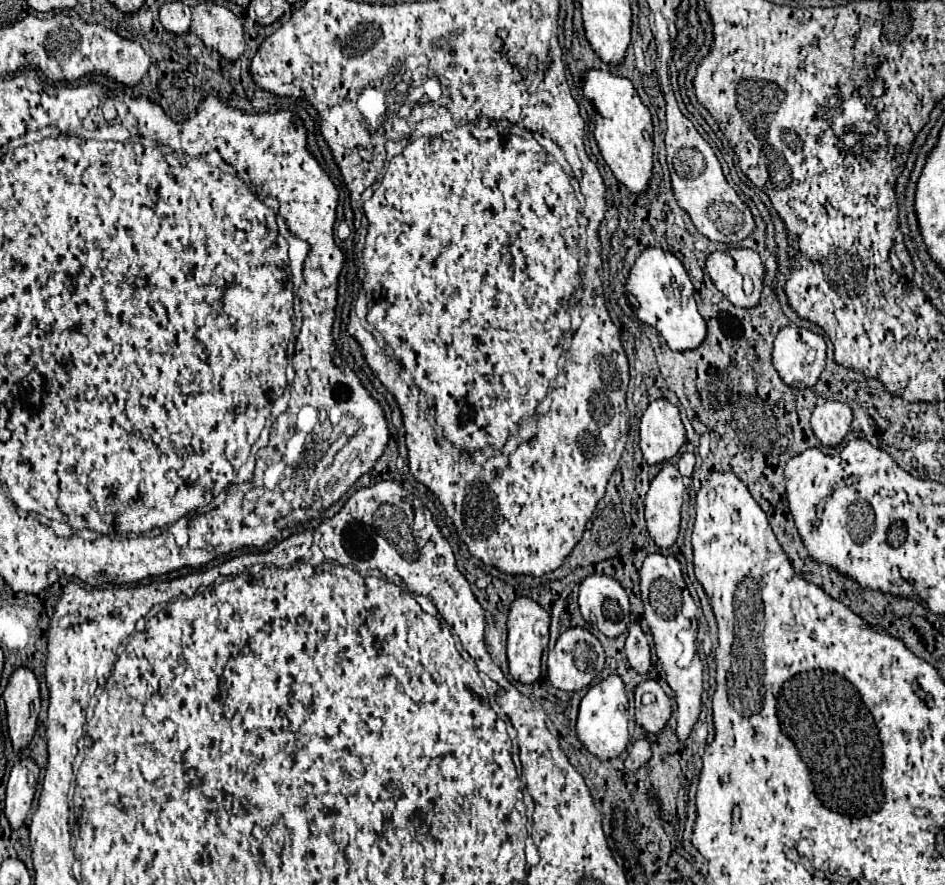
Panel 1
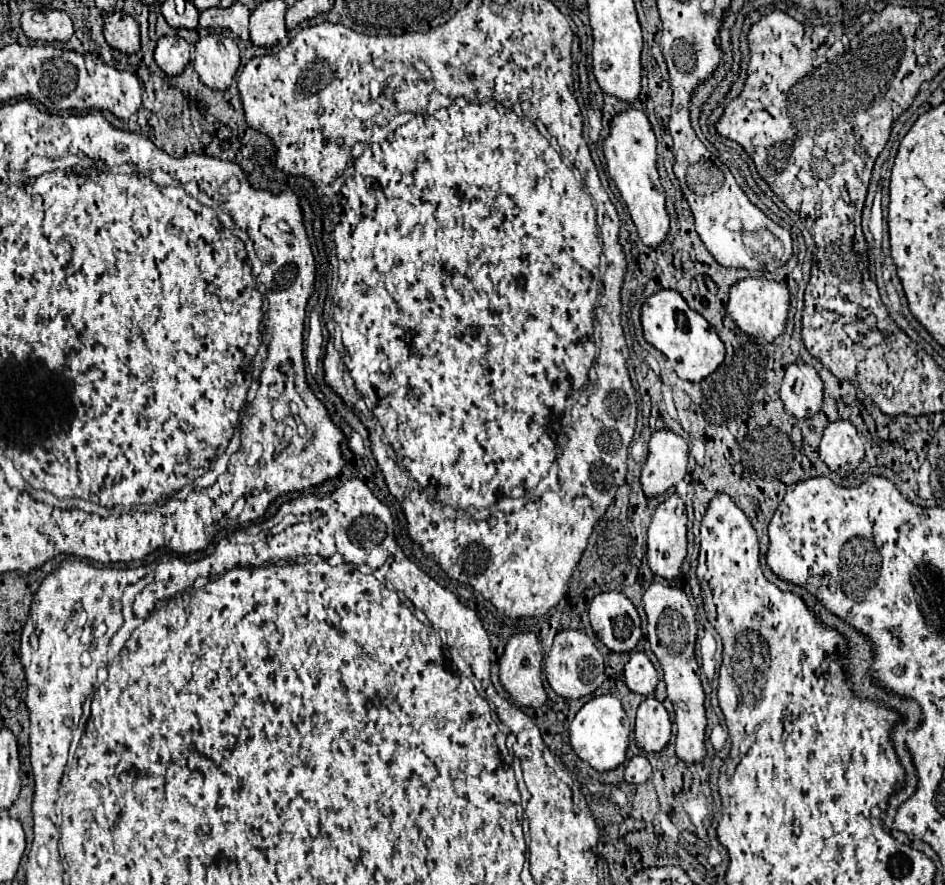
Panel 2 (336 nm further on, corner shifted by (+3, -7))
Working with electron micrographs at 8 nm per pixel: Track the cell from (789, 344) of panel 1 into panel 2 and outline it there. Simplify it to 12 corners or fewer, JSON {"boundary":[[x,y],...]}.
{"boundary":[[790,365],[780,387],[788,415],[812,419],[822,409],[814,367]]}

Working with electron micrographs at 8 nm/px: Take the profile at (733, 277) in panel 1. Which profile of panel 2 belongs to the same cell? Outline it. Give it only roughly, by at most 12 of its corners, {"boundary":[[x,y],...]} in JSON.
{"boundary":[[740,279],[728,313],[746,335],[772,343],[786,331],[790,293]]}

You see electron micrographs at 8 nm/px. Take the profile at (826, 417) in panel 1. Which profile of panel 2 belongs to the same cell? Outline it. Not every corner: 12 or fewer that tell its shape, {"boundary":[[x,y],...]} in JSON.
{"boundary":[[850,421],[824,429],[820,459],[850,477],[864,443]]}

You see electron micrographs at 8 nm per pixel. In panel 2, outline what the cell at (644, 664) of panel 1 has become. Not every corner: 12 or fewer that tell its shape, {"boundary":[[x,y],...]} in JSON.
{"boundary":[[644,651],[630,655],[624,679],[630,691],[654,693],[658,673]]}

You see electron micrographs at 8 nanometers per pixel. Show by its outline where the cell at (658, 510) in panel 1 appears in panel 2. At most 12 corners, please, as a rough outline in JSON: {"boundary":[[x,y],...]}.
{"boundary":[[676,493],[648,527],[648,565],[672,581],[686,557],[684,501]]}

